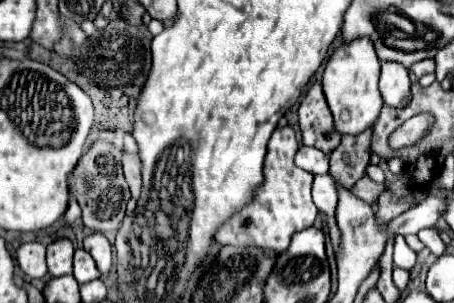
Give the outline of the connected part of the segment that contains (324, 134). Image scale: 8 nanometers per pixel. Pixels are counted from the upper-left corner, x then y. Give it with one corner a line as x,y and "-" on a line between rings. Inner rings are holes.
319,80
309,86
297,114
305,146
315,146
325,154
331,154
341,144
341,134
333,128
333,116
329,112

